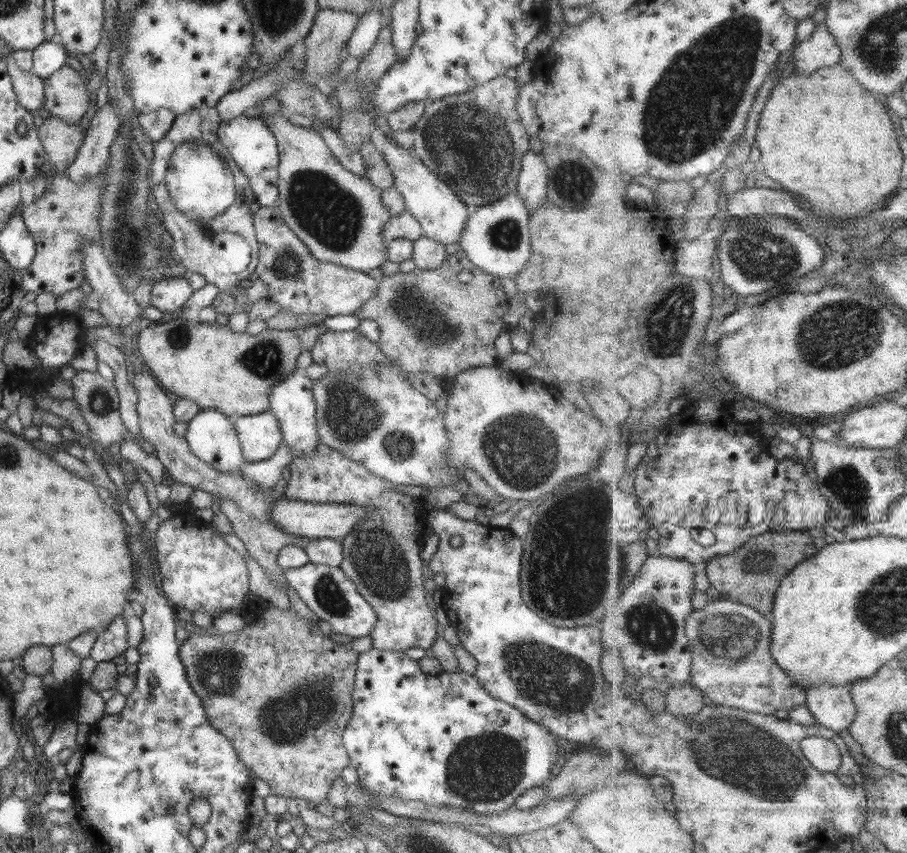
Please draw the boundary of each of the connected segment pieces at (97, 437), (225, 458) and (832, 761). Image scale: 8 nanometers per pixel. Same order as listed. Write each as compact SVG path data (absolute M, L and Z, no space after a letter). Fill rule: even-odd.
M85 370L74 371L70 378L73 389L73 399L81 416L85 419L87 426L94 438L94 446L99 450L104 450L110 444L122 442L123 439L131 438L131 435L124 430L118 413L118 394L115 385L106 378L103 378L97 371L90 372Z
M215 409L200 410L188 422L188 430L184 439L188 442L189 450L201 462L208 464L219 472L238 472L240 464L244 462L241 443L238 441L234 424L231 424L227 416Z
M809 737L801 740L801 750L821 772L837 772L842 765L842 756L833 740L822 737Z

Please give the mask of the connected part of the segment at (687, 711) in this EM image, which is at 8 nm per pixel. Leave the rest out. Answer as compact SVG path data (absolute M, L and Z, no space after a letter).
M692 684L665 689L666 711L677 718L695 718L708 703L707 698Z

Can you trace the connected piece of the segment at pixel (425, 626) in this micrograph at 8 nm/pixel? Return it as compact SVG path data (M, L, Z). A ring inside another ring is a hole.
M319 440L314 446L314 455L293 459L288 468L290 479L284 491L285 499L312 503L352 504L360 508L370 508L368 510L370 513L363 517L356 527L351 527L351 530L348 530L339 540L342 544L342 559L338 567L375 613L376 619L369 634L372 648L404 651L406 648L417 647L427 652L437 637L435 628L438 622L429 611L432 604L422 585L426 568L419 557L421 544L418 528L424 523L424 515L427 512L423 508L423 501L395 490L395 485L391 482L371 474L360 462L344 457L339 451L333 450Z

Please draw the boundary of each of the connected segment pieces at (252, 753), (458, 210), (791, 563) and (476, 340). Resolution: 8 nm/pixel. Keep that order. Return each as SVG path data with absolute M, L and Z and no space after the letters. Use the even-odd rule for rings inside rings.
M246 606L240 608L240 615L243 617L243 626L232 633L217 632L212 624L206 627L197 626L194 632L188 632L187 638L182 640L178 646L178 655L185 670L185 679L191 687L191 691L201 701L201 707L205 711L209 725L227 739L233 747L237 759L248 770L251 770L254 777L267 782L271 795L281 795L287 800L301 798L317 805L325 800L325 795L331 788L331 782L339 776L345 766L349 765L349 758L342 746L341 736L353 711L351 694L353 693L358 654L353 649L348 649L343 643L336 643L329 639L328 634L324 635L319 631L319 627L309 625L307 619L300 617L293 610L289 614L281 614L279 618L277 618L277 614L271 614L275 618L261 618L261 610L257 606Z
M387 139L382 149L383 158L389 167L394 181L392 186L405 202L405 212L409 212L419 224L422 235L442 245L459 242L459 235L465 229L466 205L453 195L449 187L433 174L411 150L403 149L395 141Z
M797 530L767 532L751 537L742 548L726 556L715 557L703 565L709 584L720 594L735 602L752 606L769 620L774 620L774 602L782 580L799 563L819 551L813 537Z
M443 260L435 270L395 272L378 281L375 294L369 297L358 309L352 312L355 318L371 319L379 327L378 347L383 354L408 373L425 371L438 379L455 376L471 367L496 366L499 357L495 353L494 340L501 334L509 332L509 327L501 317L507 312L509 300L505 297L501 278L483 273L473 265L473 278L469 282L457 280L457 264Z

